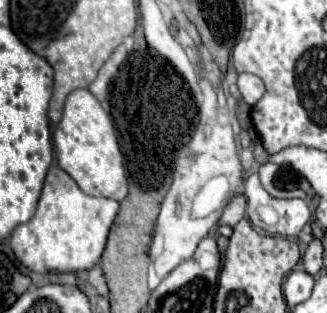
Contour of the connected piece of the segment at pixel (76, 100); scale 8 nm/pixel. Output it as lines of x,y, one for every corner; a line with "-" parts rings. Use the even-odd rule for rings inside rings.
85,88
73,90
63,106
63,116
53,132
53,144
59,166
79,184
85,194
105,196
121,202
127,196
127,178
123,154
117,144
113,122
99,100

